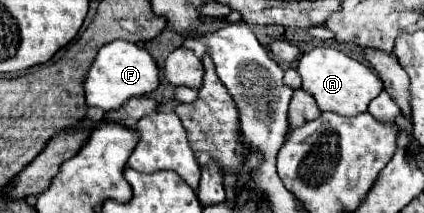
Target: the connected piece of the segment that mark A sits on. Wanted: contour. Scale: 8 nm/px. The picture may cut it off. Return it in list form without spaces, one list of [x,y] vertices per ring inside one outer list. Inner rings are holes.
[[[318,46],[304,54],[296,70],[302,76],[302,90],[314,96],[322,112],[330,110],[342,116],[356,116],[366,112],[368,104],[382,92],[382,80],[372,68],[330,46]]]

